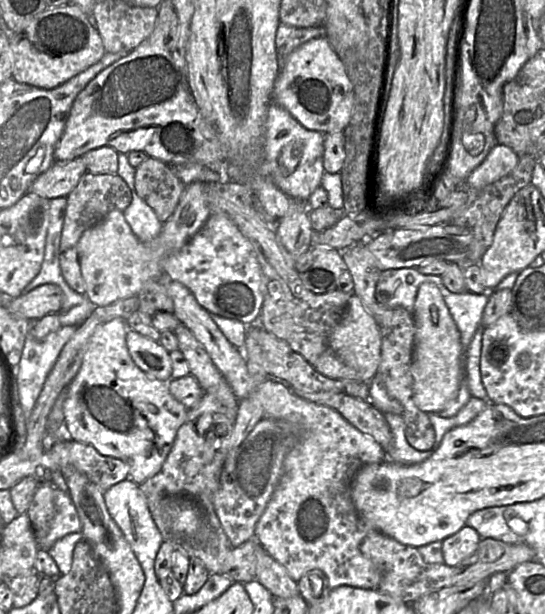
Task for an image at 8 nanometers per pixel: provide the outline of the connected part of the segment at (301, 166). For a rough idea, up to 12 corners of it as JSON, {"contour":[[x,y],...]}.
{"contour":[[272,101],[256,171],[294,201],[320,186],[325,134]]}

